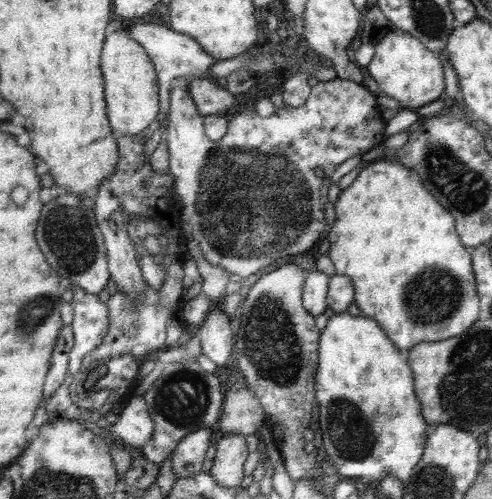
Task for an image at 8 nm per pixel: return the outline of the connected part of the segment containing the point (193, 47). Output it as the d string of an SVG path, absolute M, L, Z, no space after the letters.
M155 22L155 23L140 23L134 24L131 27L130 33L134 38L146 48L148 56L152 58L156 70L158 70L158 78L160 78L160 98L162 98L162 112L158 116L157 124L159 127L162 122L168 122L170 107L171 107L171 94L174 90L174 80L179 76L186 76L188 81L192 81L198 76L207 77L210 72L210 68L220 61L220 58L214 58L204 52L202 47L192 36L182 34L177 30L174 30L167 23Z

